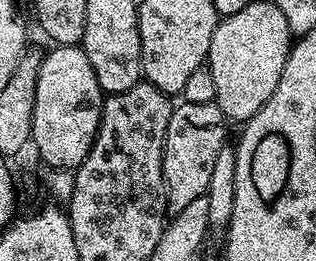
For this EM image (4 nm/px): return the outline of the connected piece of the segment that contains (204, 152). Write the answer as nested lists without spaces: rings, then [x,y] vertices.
[[[183,101],[172,110],[162,153],[163,186],[170,214],[181,212],[190,202],[206,194],[217,153],[225,145],[225,126],[227,121],[214,102]]]

